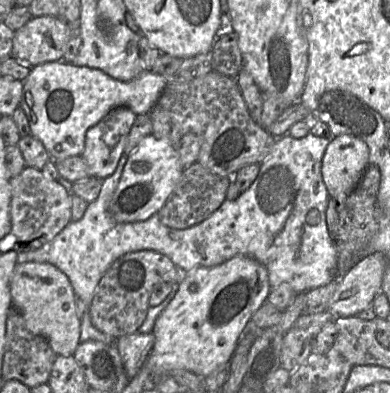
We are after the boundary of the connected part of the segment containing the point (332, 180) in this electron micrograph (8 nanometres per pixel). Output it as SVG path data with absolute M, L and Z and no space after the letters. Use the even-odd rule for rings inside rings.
M352 135L331 139L322 161L322 176L330 197L344 203L369 165L369 147Z

